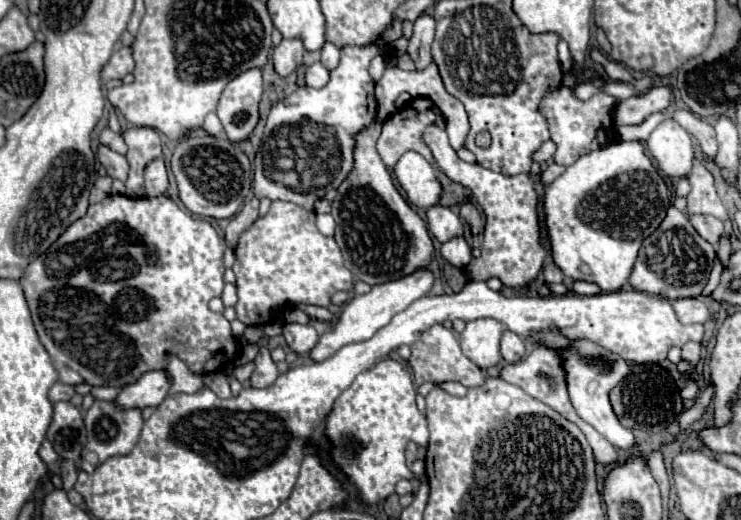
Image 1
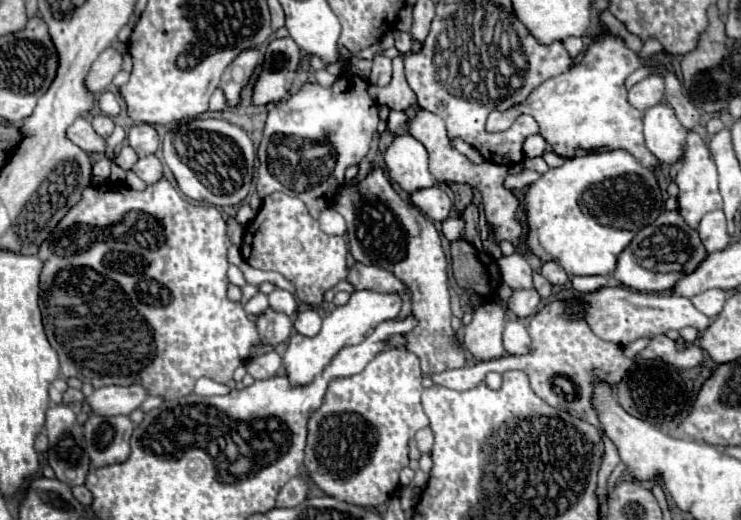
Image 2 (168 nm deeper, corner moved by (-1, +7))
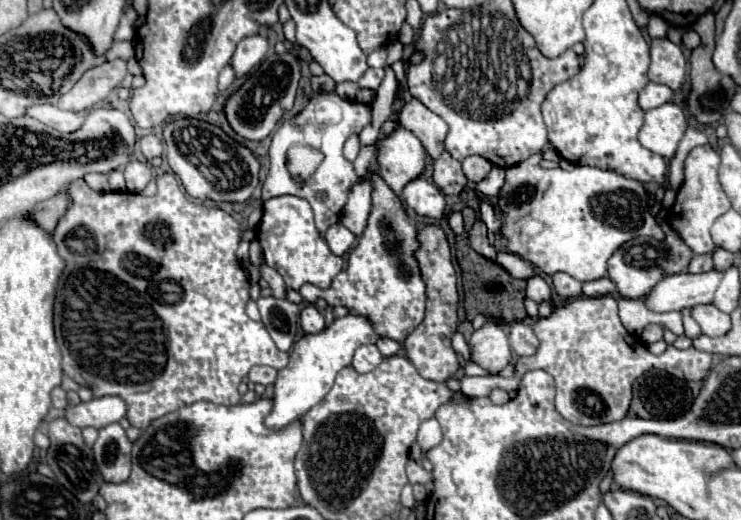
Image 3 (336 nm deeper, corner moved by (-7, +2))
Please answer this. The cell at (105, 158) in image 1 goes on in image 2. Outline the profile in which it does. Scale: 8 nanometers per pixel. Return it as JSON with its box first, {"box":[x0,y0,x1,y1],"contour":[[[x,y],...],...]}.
{"box":[68,117,106,155],"contour":[[[82,117],[76,119],[68,129],[68,139],[72,139],[76,145],[86,149],[88,153],[94,151],[94,153],[106,155],[106,141],[98,137],[98,133],[94,133],[88,119],[82,119]]]}

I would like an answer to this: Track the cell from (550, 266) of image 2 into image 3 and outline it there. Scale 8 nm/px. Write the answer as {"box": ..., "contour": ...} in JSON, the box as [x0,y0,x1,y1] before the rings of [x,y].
{"box":[552,272,582,298],"contour":[[[558,272],[558,274],[552,276],[552,280],[554,280],[554,292],[560,294],[562,298],[578,298],[578,296],[582,296],[582,282],[572,278],[570,274]]]}

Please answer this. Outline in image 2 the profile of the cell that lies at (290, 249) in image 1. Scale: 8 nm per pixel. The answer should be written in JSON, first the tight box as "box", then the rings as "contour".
{"box":[240,193,348,307],"contour":[[[286,193],[264,197],[262,209],[246,225],[240,251],[248,265],[262,271],[276,271],[294,283],[298,299],[310,307],[320,307],[324,293],[348,275],[348,245],[344,237],[326,235],[318,221],[310,217],[306,205],[298,197]]]}

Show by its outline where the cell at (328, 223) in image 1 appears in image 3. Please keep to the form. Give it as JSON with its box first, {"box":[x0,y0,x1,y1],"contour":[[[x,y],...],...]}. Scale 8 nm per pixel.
{"box":[324,222,356,256],"contour":[[[340,222],[334,224],[334,226],[330,226],[324,238],[326,238],[328,248],[330,248],[336,256],[348,254],[348,250],[352,248],[352,244],[354,244],[354,240],[356,240],[356,236],[354,236],[348,228],[344,228]]]}

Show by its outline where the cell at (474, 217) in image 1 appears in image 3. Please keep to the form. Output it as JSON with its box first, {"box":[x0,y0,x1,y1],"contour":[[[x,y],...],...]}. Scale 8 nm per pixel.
{"box":[470,220,496,260],"contour":[[[476,220],[472,230],[470,230],[470,246],[482,254],[488,260],[496,260],[496,248],[492,246],[490,238],[488,238],[488,228],[484,226],[482,220]]]}

